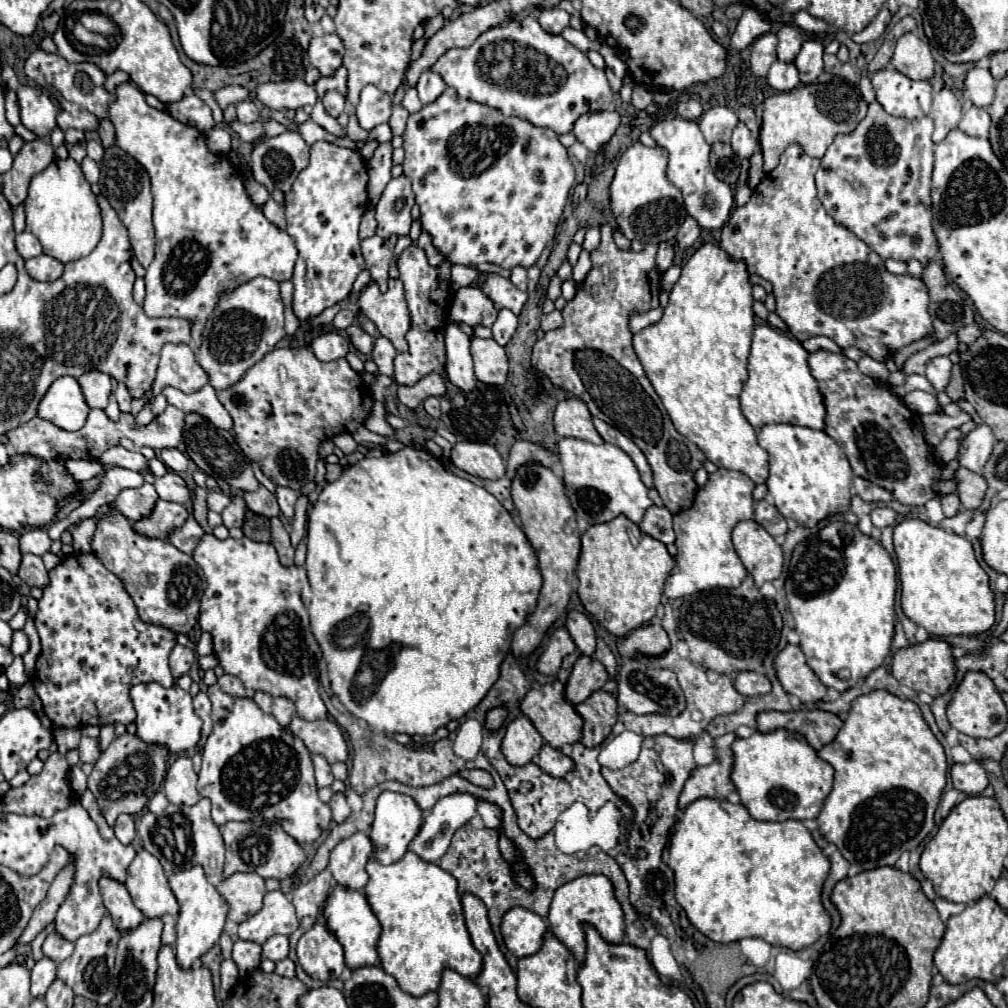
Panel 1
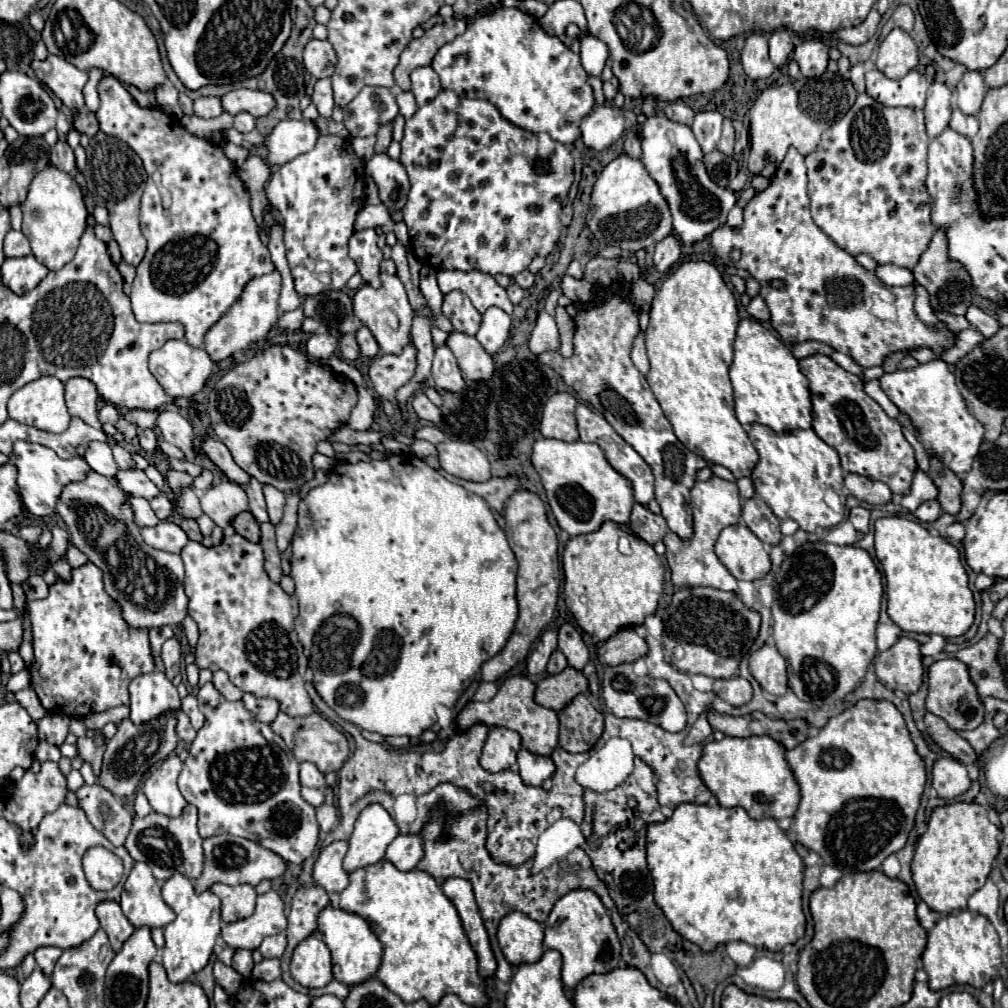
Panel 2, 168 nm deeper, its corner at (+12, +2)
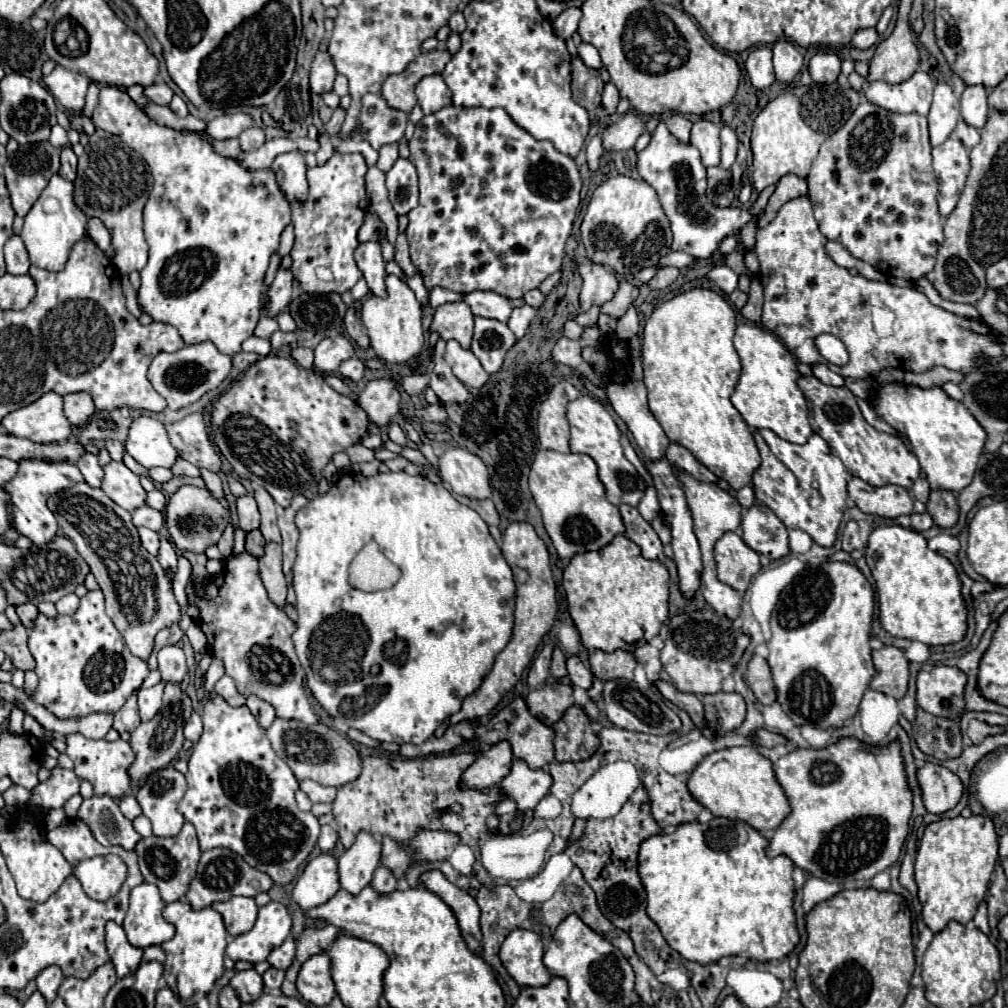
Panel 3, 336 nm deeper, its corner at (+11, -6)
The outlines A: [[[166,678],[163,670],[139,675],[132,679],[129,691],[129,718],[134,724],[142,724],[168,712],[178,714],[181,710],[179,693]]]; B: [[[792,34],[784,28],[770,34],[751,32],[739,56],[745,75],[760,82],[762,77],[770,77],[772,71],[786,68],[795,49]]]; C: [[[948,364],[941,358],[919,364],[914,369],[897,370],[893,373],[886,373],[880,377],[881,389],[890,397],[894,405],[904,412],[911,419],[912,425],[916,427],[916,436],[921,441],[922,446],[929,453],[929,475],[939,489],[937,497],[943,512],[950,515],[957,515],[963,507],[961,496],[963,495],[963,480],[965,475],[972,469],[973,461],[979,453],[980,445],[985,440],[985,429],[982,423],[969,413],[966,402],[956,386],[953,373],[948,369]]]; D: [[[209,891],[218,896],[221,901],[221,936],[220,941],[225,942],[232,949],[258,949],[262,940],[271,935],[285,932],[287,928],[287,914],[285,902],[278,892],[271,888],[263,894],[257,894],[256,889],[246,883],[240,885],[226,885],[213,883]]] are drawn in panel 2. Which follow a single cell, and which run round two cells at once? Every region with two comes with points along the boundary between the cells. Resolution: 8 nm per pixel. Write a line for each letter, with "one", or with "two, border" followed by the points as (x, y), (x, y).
A: one
B: two, border (767, 34), (768, 58), (776, 70)
C: two, border (929, 454), (935, 454), (963, 479)
D: two, border (257, 894), (254, 908), (249, 915), (235, 921), (222, 923)

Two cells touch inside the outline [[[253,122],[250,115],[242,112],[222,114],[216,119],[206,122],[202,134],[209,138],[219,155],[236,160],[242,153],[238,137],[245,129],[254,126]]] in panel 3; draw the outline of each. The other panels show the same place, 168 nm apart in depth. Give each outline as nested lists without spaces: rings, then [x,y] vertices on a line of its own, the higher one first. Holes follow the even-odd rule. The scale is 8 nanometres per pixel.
[[[242,112],[234,114],[222,114],[216,119],[206,122],[205,130],[202,132],[206,138],[211,138],[217,142],[226,139],[238,138],[241,132],[248,127],[254,126],[254,120],[250,115]]]
[[[209,138],[209,141],[213,144],[215,151],[219,155],[222,155],[222,157],[236,160],[242,153],[238,138],[226,139],[221,142],[217,142],[216,140]]]

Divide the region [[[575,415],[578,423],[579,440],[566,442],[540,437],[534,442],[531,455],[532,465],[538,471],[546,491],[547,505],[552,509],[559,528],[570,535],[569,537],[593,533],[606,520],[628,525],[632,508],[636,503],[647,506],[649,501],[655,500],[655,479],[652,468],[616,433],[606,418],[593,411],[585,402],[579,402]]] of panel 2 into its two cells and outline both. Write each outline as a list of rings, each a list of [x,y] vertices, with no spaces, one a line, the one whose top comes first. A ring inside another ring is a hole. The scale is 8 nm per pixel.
[[[579,402],[575,410],[576,421],[578,423],[579,441],[586,443],[596,443],[602,447],[602,450],[606,454],[610,465],[618,471],[621,475],[624,475],[632,485],[634,491],[634,497],[637,503],[647,506],[649,501],[655,500],[654,497],[654,474],[650,465],[616,433],[616,430],[610,426],[606,418],[600,413],[596,413],[585,402]]]
[[[540,437],[534,442],[531,461],[541,477],[547,505],[559,528],[569,537],[593,533],[606,520],[629,524],[632,508],[637,503],[632,485],[610,465],[600,445]]]

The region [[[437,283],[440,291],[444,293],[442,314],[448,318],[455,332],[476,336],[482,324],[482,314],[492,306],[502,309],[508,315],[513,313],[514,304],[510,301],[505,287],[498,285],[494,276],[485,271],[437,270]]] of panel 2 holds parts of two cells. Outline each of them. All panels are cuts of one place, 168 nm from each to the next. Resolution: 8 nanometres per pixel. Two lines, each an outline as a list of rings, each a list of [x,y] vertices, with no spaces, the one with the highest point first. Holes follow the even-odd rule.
[[[479,269],[470,271],[437,270],[437,283],[440,291],[447,295],[450,291],[461,291],[480,314],[495,306],[511,315],[514,304],[510,301],[505,287],[494,280],[494,276]]]
[[[455,290],[444,295],[441,310],[444,317],[447,317],[453,325],[455,332],[476,336],[480,324],[482,324],[482,314],[477,311],[470,298],[464,293]]]

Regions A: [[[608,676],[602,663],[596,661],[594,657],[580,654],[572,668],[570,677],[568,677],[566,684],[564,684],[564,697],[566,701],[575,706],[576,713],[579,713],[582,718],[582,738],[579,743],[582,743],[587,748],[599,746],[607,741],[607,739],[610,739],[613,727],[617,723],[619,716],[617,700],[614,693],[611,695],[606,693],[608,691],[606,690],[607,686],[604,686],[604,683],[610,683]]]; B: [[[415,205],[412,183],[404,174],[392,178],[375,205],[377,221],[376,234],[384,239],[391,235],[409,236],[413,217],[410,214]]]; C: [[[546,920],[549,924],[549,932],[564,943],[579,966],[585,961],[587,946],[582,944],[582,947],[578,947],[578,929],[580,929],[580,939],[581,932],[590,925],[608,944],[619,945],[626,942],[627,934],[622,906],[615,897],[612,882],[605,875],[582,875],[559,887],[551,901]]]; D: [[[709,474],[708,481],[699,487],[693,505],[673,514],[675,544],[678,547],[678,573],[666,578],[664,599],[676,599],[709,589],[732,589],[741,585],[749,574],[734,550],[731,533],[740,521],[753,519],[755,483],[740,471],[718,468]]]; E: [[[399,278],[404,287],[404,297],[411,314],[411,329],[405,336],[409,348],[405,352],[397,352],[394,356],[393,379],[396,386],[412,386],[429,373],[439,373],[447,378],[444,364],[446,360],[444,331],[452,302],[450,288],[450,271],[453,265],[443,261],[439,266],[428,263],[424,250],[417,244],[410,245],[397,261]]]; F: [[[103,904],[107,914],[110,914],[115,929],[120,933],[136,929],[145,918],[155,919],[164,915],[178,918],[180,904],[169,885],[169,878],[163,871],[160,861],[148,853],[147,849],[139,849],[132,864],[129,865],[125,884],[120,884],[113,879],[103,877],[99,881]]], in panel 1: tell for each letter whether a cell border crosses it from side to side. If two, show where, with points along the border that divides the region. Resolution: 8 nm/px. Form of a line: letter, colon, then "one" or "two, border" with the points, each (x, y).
A: two, border (605, 689), (598, 689), (592, 692), (575, 706)
B: one
C: one
D: one
E: one
F: two, border (125, 884), (131, 902), (144, 918)

